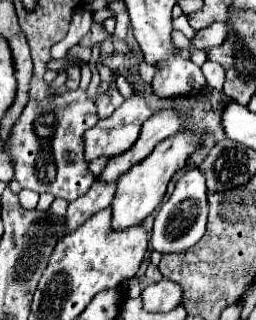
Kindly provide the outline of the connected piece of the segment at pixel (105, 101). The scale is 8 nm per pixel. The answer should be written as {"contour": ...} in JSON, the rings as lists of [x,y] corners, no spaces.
{"contour":[[[100,96],[96,100],[96,108],[98,108],[98,118],[108,118],[112,112],[114,112],[114,106],[110,104],[110,98],[108,96]]]}

